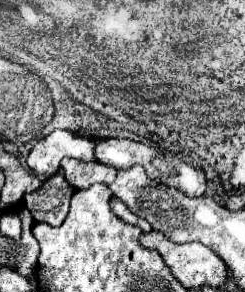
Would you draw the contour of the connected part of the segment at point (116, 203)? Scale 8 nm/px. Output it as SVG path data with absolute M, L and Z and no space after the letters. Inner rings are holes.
M112 197L110 199L110 205L112 205L112 211L114 211L114 215L118 215L118 219L122 219L124 223L132 223L132 225L136 225L136 227L140 227L142 231L150 231L152 227L150 227L150 223L148 221L144 221L144 219L140 219L140 217L136 217L120 199L116 199L116 197Z

